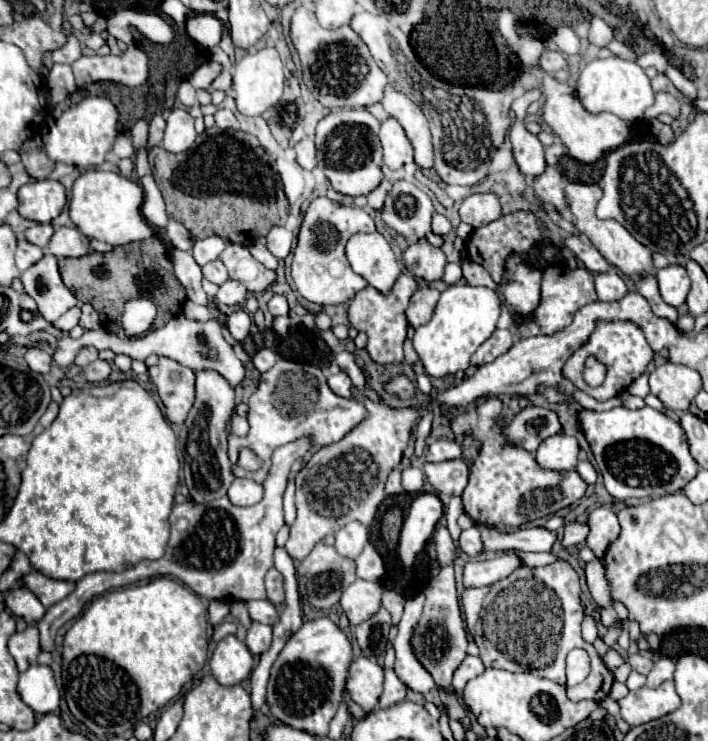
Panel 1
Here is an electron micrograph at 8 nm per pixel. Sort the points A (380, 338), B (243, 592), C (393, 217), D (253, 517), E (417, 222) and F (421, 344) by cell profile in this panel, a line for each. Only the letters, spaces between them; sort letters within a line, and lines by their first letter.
A
B D
C E
F

